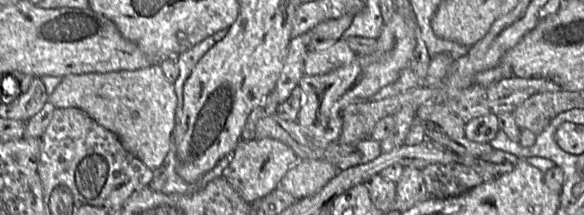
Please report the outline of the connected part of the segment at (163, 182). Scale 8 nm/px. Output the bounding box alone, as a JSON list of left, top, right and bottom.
[149,138,229,194]

